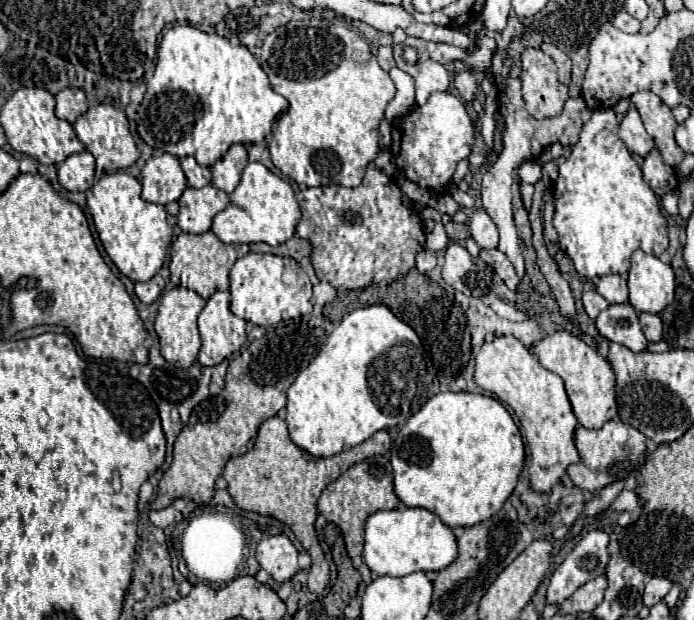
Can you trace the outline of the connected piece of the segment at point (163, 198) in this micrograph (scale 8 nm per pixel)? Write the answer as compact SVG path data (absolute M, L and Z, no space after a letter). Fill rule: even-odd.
M172 154L152 156L140 174L142 198L154 204L168 204L182 196L186 190L186 176L180 168L180 162Z

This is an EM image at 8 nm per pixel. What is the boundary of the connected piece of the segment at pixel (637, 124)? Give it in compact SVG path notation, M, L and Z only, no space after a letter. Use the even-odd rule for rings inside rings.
M630 106L630 110L626 112L626 116L622 118L618 136L622 138L622 142L626 144L626 148L628 148L632 154L640 156L640 158L644 158L646 154L650 154L650 150L654 148L654 140L652 140L652 136L644 130L642 120L640 120L640 114L636 112L634 106Z

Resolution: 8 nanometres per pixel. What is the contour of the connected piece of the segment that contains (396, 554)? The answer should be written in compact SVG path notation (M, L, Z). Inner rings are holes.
M394 508L388 512L374 512L364 526L364 550L362 550L362 558L366 562L366 566L376 572L378 576L408 576L412 572L428 572L428 570L442 570L446 566L450 566L456 560L458 548L456 548L456 538L452 534L452 530L442 524L442 520L428 512L426 508Z

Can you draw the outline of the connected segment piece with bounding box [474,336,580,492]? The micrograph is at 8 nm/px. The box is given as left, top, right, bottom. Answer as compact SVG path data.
M494 336L492 340L484 340L480 350L476 352L474 382L482 390L496 396L500 402L508 404L514 410L514 414L520 418L520 424L526 432L526 442L530 446L530 456L532 456L532 462L530 462L532 488L536 492L550 492L552 486L556 482L560 482L560 478L564 476L566 466L580 460L576 446L574 446L574 428L578 422L576 422L576 416L568 402L568 396L564 392L562 378L558 374L546 370L544 366L540 366L538 358L526 346L522 346L522 342L518 342L514 336Z

